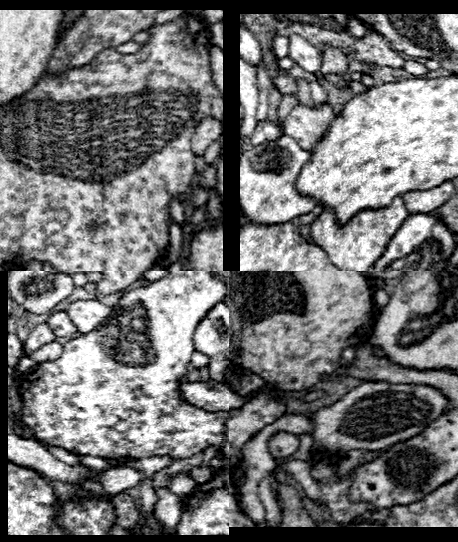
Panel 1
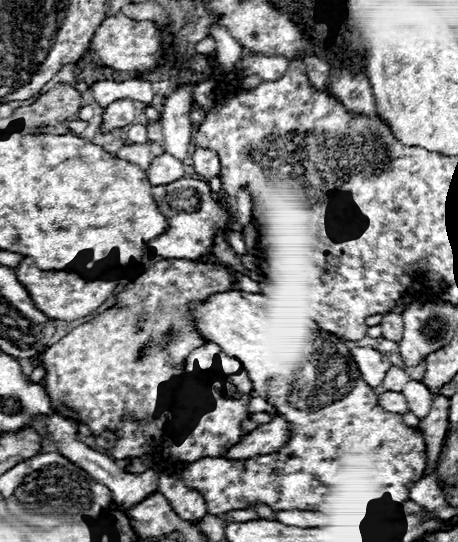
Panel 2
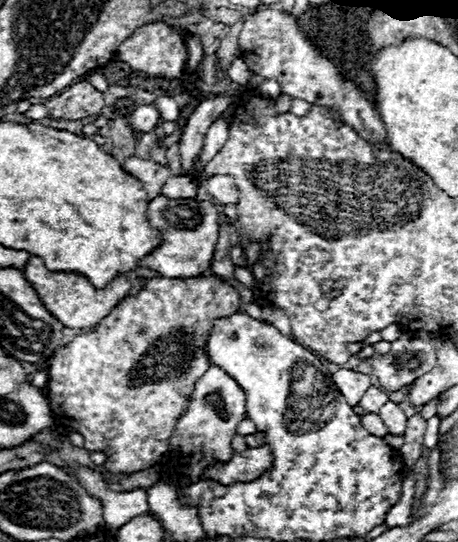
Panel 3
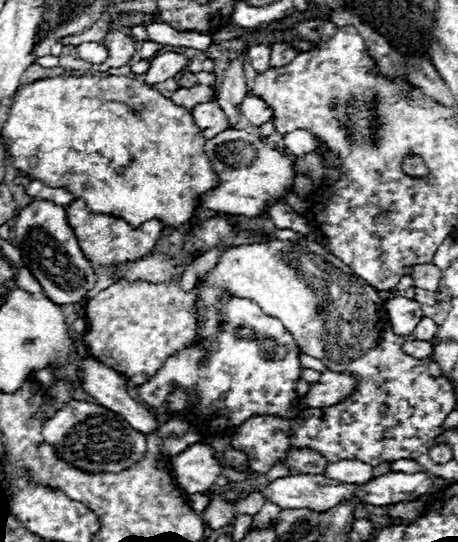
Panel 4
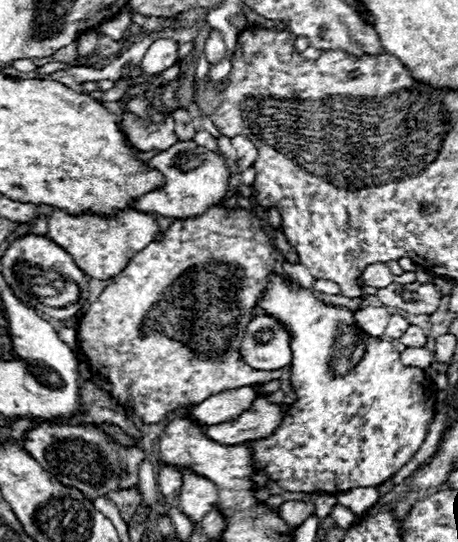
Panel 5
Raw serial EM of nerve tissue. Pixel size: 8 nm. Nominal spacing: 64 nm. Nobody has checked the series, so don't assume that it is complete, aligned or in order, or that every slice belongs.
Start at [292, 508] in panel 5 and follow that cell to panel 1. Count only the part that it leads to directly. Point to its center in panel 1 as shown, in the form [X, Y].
[180, 485]

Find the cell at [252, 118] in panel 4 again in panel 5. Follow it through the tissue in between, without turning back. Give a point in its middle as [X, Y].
[247, 151]

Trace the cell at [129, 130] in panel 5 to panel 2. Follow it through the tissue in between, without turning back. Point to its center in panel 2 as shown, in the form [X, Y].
[143, 154]

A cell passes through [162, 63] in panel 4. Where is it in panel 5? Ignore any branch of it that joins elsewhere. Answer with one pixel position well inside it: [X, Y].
[163, 55]

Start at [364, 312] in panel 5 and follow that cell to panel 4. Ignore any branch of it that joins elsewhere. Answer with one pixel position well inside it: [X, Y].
[404, 314]

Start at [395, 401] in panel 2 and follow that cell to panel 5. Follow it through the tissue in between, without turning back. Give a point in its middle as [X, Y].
[422, 357]

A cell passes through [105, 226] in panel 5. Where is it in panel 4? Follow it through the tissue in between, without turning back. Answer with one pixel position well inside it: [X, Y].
[107, 240]

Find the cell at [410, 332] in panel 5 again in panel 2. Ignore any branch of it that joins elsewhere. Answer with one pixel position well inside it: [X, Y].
[419, 400]

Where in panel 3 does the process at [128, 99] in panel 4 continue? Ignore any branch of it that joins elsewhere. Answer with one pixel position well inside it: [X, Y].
[30, 187]

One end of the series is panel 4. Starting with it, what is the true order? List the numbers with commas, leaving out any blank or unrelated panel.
4, 2, 3, 1, 5

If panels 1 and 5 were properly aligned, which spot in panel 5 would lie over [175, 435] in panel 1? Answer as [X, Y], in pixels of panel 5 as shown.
[298, 463]

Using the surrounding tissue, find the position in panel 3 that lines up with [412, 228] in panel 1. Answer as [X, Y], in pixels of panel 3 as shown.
[20, 288]

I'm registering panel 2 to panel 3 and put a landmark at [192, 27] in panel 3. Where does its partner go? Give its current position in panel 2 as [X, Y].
[157, 9]

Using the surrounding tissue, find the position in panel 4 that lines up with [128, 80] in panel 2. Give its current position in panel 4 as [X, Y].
[187, 29]

